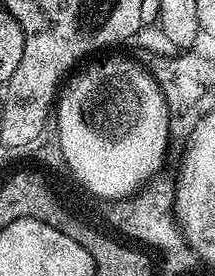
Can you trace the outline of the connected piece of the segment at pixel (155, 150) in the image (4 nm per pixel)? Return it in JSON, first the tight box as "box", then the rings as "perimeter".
{"box":[56,56,170,200],"perimeter":[[[114,56],[87,66],[65,83],[56,102],[56,125],[66,168],[99,200],[126,199],[146,186],[166,162],[170,136],[167,102],[149,69],[130,58]]]}

